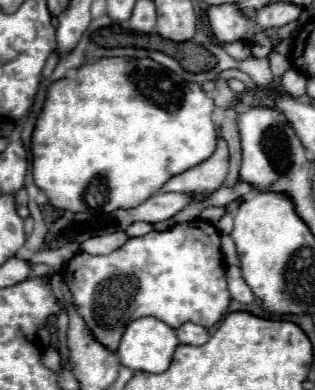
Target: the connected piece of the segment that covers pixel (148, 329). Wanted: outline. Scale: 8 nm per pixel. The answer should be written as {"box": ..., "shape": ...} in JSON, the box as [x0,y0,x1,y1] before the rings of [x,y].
{"box":[117,317,179,373],"shape":[[[139,317],[125,327],[125,333],[123,333],[119,349],[117,349],[117,357],[119,357],[121,365],[129,367],[131,371],[163,373],[169,367],[177,345],[179,345],[179,339],[175,335],[175,329],[171,329],[169,325],[165,325],[163,321],[159,321],[155,317]]]}

